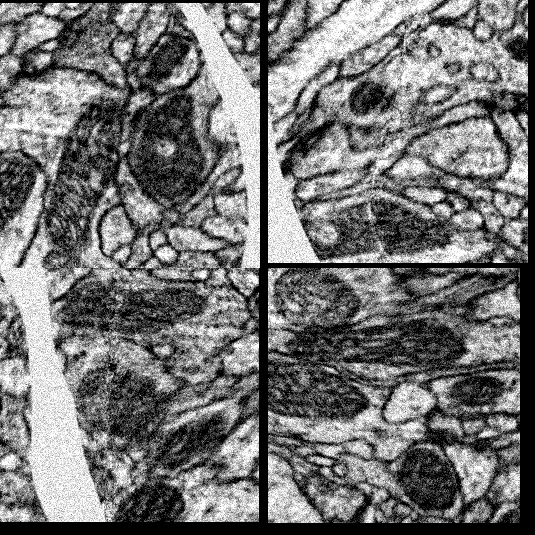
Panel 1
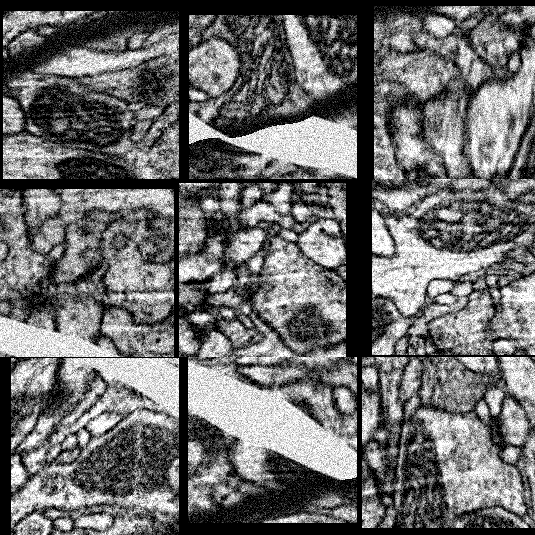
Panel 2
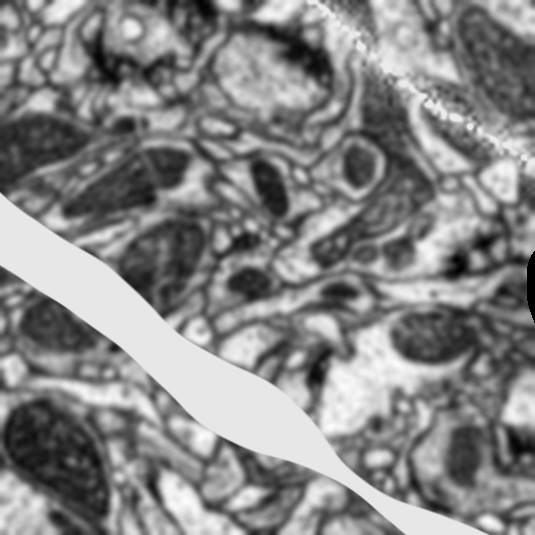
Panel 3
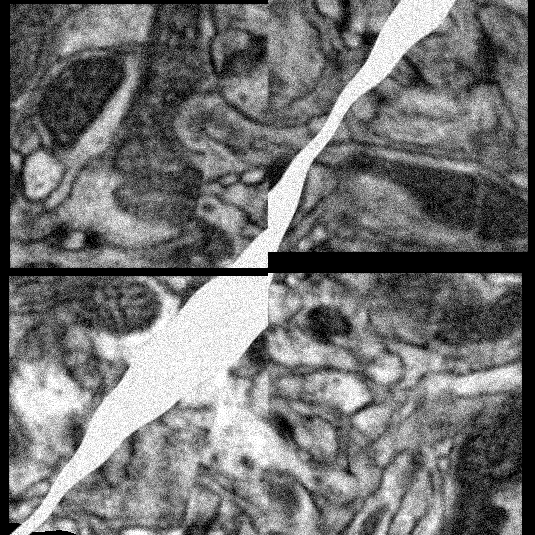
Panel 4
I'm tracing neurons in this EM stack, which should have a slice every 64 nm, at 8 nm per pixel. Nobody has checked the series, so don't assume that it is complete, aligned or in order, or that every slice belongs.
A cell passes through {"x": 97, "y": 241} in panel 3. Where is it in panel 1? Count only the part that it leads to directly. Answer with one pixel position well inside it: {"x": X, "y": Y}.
{"x": 167, "y": 275}

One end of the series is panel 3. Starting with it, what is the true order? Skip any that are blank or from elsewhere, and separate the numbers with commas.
3, 4, 2, 1

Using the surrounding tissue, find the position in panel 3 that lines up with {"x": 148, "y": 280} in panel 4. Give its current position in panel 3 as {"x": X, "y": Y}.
{"x": 398, "y": 310}

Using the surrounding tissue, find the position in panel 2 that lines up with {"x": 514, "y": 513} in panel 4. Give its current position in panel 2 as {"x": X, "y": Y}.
{"x": 49, "y": 163}

